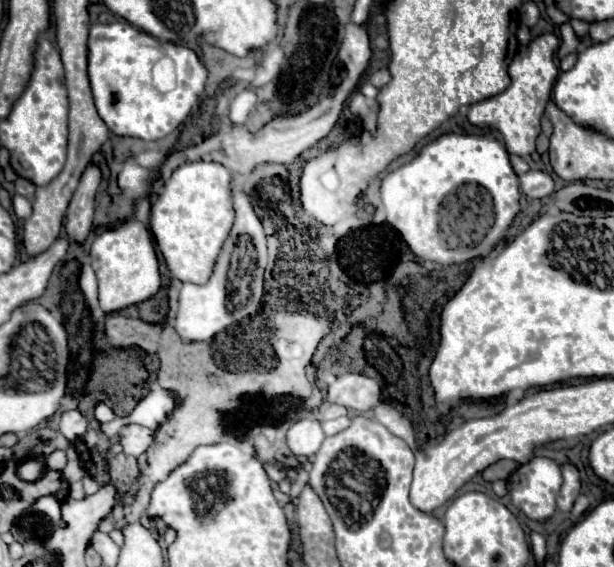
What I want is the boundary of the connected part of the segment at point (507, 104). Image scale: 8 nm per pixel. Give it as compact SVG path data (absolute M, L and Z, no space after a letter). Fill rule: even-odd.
M541 35L535 41L531 41L527 47L520 48L509 65L511 85L503 93L469 107L469 115L467 115L469 123L475 127L497 129L503 135L505 147L511 155L527 157L535 151L535 139L541 133L539 121L551 97L553 83L559 75L559 69L553 63L553 53L557 47L559 47L559 39L555 35Z

